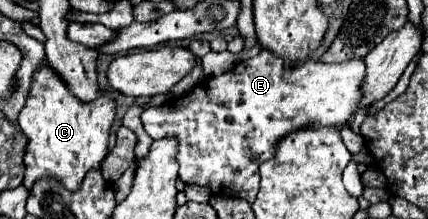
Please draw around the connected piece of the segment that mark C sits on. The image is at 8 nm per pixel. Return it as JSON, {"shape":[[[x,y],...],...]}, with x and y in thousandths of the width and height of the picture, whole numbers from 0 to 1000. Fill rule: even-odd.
{"shape":[[[96,288],[77,342],[58,489],[44,516],[44,580],[68,635],[54,845],[72,863],[91,808],[129,799],[157,863],[180,863],[203,781],[231,763],[250,708],[250,635],[269,498],[273,470],[255,416],[231,406],[227,452],[189,461],[114,288]]]}

